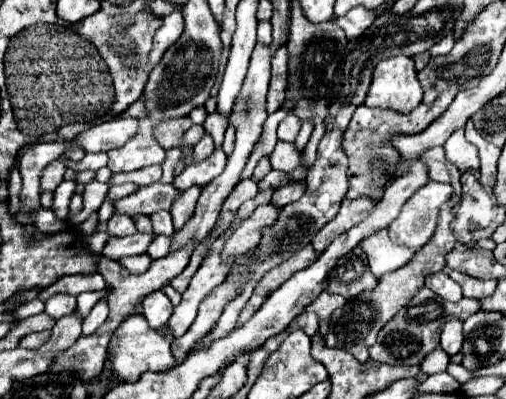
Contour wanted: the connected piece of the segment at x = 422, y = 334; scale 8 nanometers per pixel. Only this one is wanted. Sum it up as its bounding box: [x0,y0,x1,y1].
[369,287,481,365]

